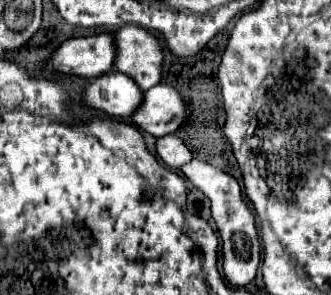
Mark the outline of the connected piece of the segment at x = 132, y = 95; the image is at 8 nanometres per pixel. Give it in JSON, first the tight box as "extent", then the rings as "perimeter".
{"extent":[85,72,143,118],"perimeter":[[[109,72],[85,90],[85,104],[115,118],[131,118],[133,112],[141,106],[143,92],[137,88],[137,82],[123,72]]]}

